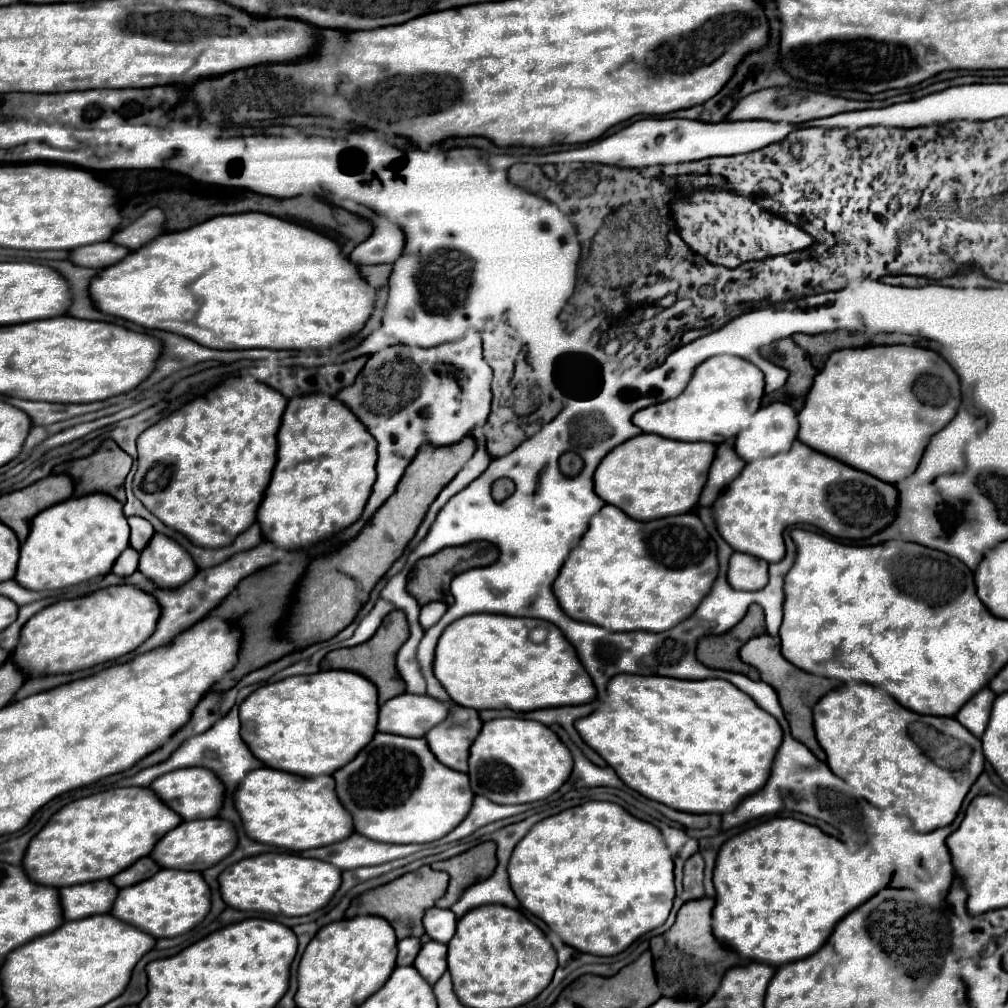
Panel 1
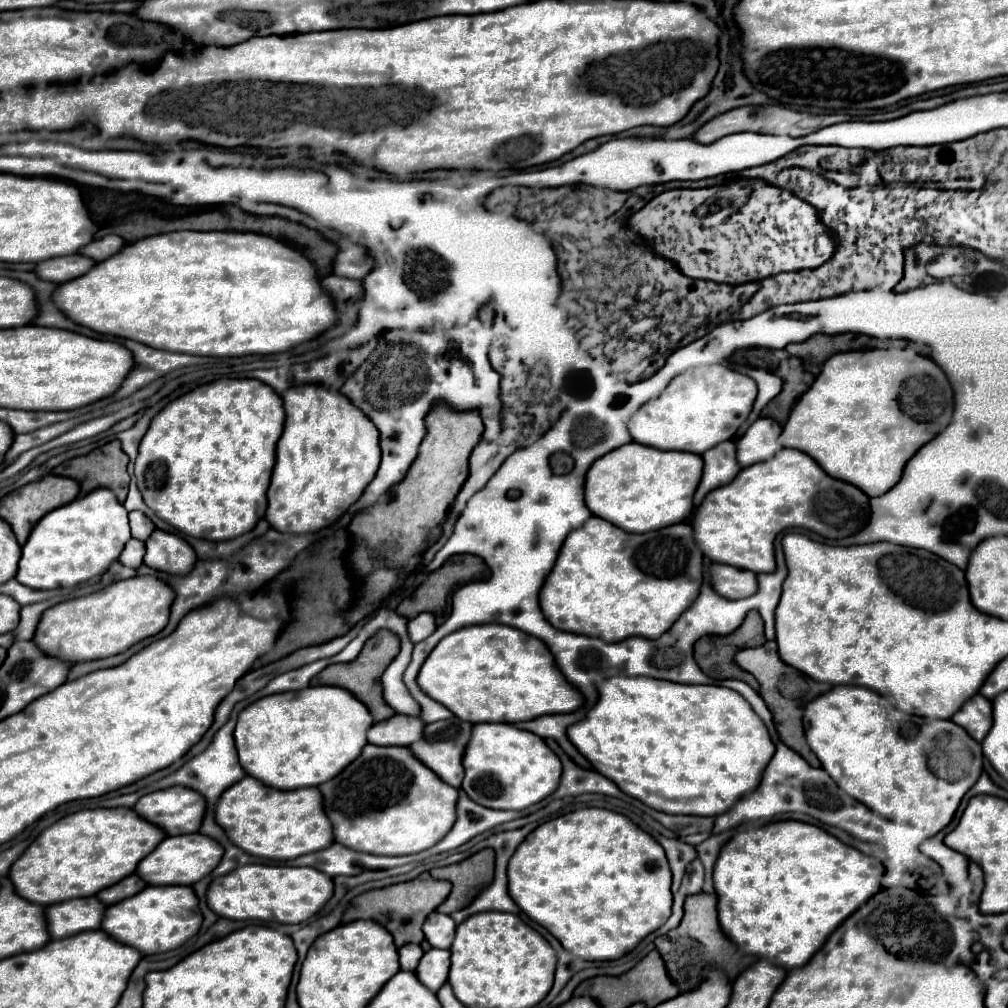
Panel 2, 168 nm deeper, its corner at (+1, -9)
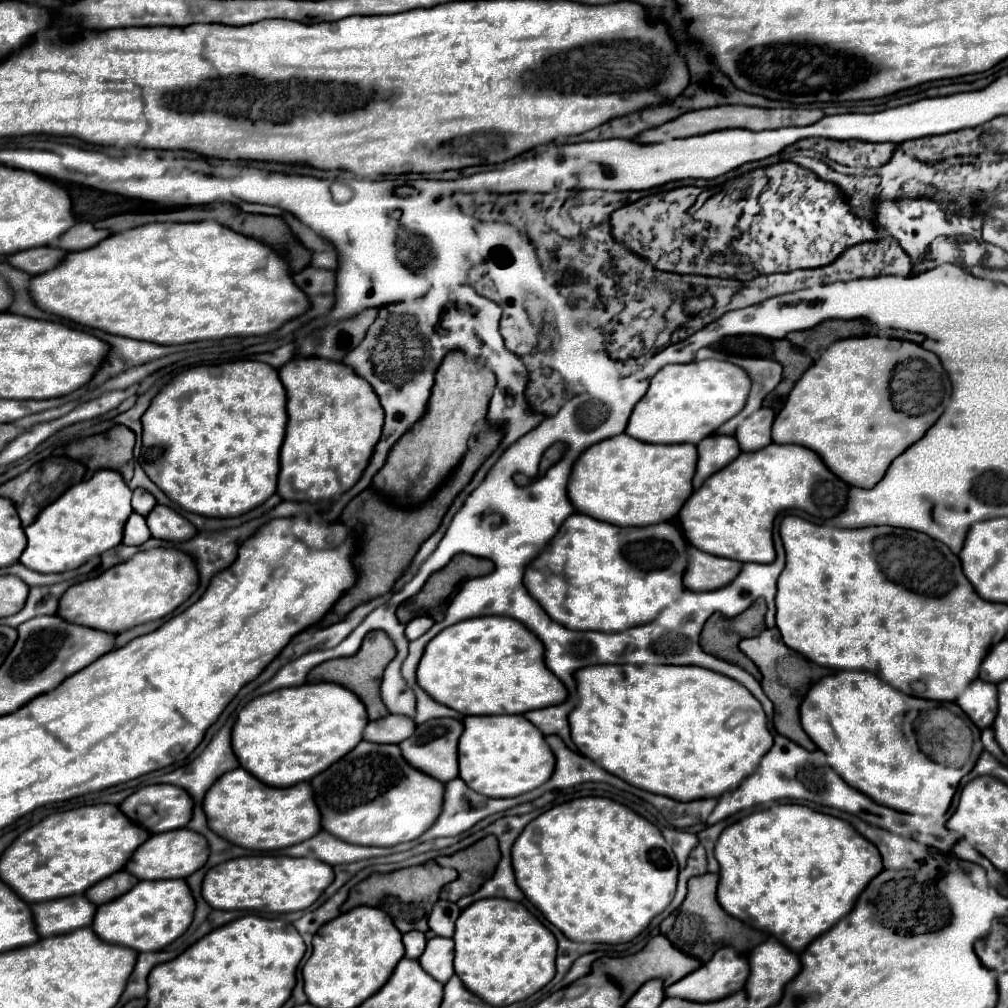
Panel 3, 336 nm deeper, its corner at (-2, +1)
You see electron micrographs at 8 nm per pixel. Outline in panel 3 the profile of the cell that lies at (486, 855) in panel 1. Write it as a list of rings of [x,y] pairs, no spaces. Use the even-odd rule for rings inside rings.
[[[487,835],[473,843],[471,847],[457,851],[455,855],[449,857],[437,857],[435,861],[443,867],[453,867],[457,869],[459,877],[451,883],[447,883],[441,889],[441,899],[457,901],[469,893],[475,893],[487,877],[495,871],[495,865],[499,863],[499,845],[493,835]]]

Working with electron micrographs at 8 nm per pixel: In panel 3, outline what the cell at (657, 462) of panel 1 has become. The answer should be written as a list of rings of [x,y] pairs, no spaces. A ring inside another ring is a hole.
[[[621,433],[591,445],[577,457],[567,483],[567,497],[577,513],[619,527],[647,527],[671,521],[683,507],[683,501],[693,493],[691,477],[695,473],[695,461],[695,445],[647,445]]]

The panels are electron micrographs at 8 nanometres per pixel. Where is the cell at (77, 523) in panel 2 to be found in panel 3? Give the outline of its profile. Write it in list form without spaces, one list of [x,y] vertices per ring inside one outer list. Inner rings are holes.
[[[99,469],[91,479],[71,485],[53,503],[49,503],[29,527],[25,527],[27,547],[19,561],[39,573],[77,569],[89,557],[101,555],[121,543],[123,525],[131,511],[131,489],[123,481],[121,473]]]

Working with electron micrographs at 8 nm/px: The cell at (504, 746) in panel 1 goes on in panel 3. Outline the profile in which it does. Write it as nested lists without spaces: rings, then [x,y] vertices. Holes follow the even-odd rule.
[[[523,715],[465,717],[463,727],[459,737],[459,777],[469,789],[487,797],[517,797],[551,777],[555,757],[551,757],[539,729]]]

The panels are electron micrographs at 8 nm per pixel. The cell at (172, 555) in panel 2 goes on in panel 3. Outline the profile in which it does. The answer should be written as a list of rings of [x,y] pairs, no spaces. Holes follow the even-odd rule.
[[[155,505],[153,511],[147,515],[147,525],[153,537],[173,543],[191,539],[197,533],[193,523],[189,523],[181,513],[167,505]]]

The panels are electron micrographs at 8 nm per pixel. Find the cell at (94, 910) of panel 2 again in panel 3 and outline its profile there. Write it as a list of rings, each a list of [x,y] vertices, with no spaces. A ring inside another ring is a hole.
[[[73,895],[59,901],[35,903],[31,905],[31,913],[39,937],[53,937],[89,927],[91,917],[95,915],[95,905],[91,905],[85,895]]]

